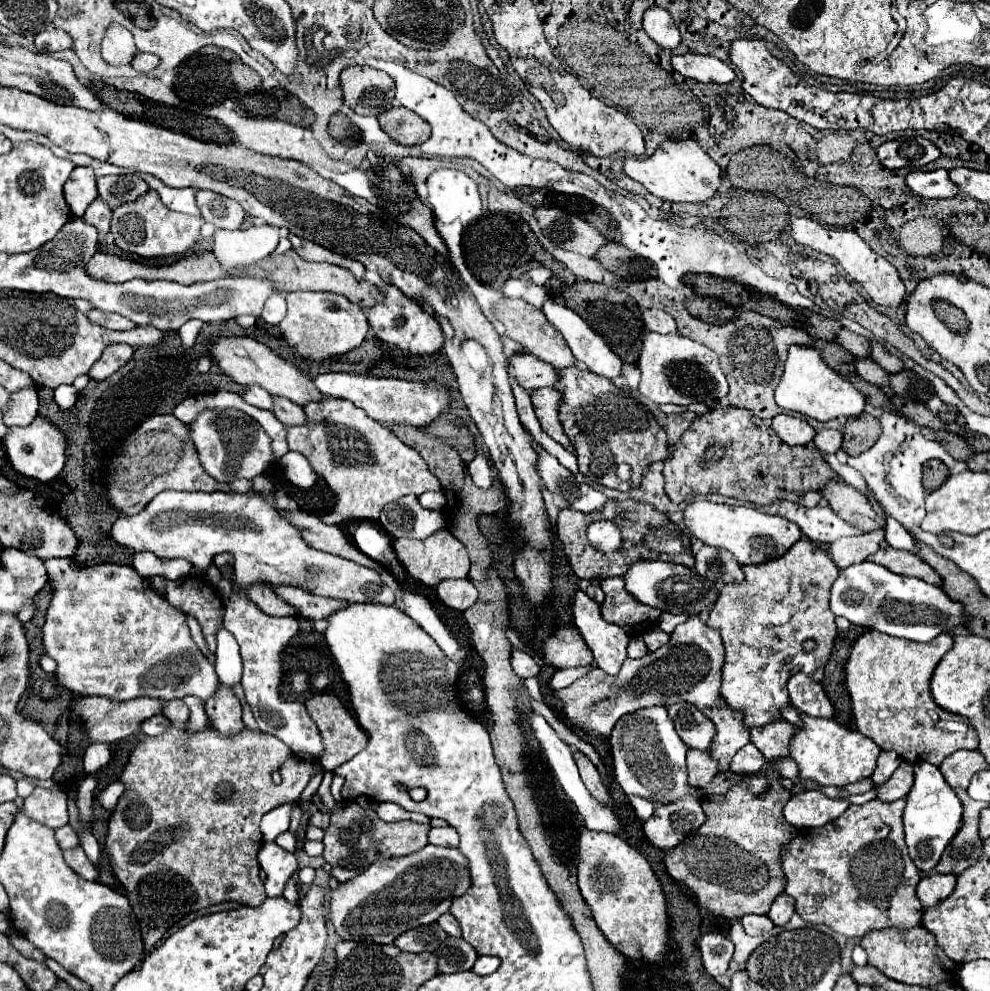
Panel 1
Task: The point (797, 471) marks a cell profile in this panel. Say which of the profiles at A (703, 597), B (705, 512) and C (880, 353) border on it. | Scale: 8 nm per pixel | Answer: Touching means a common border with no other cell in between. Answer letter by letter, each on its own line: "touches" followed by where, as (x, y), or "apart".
A: apart
B: touches (696, 497)
C: apart

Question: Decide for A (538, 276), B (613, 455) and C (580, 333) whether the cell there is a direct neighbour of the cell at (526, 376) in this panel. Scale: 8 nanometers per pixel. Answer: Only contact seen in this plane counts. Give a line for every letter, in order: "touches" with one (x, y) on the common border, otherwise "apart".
A: apart
B: touches (558, 379)
C: apart

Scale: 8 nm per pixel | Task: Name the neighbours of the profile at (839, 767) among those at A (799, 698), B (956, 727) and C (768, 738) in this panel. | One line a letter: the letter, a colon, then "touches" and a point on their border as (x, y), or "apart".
A: touches (816, 716)
B: touches (868, 737)
C: touches (790, 741)

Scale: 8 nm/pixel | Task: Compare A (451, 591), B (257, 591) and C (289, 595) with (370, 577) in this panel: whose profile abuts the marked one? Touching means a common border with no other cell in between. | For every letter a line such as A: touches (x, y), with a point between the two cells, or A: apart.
A: apart
B: touches (258, 582)
C: touches (311, 592)

